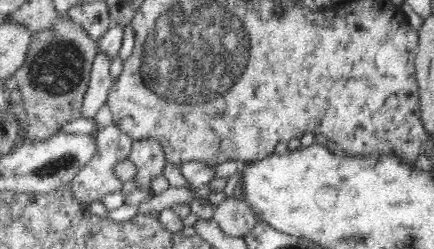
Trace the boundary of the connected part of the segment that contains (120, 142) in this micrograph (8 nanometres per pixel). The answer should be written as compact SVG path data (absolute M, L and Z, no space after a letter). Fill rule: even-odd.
M115 122L101 129L96 140L97 152L95 152L95 156L81 170L78 170L71 182L73 195L75 195L77 202L83 205L89 204L91 201L101 201L101 198L109 192L123 190L123 180L115 173L115 167L123 160L128 159L134 144L125 132L119 130Z

